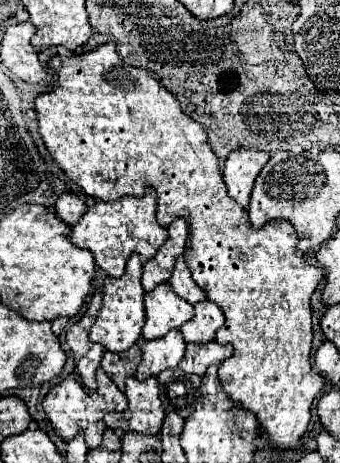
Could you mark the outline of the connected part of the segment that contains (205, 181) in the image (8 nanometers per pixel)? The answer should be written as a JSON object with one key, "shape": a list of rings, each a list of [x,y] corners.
{"shape":[[[112,41],[106,43],[106,45],[102,45],[102,47],[98,47],[98,49],[94,49],[94,51],[90,51],[90,53],[84,53],[84,55],[74,55],[74,53],[68,55],[68,57],[56,55],[56,57],[50,59],[50,67],[58,75],[58,87],[52,93],[44,93],[44,95],[38,95],[36,97],[36,113],[38,113],[38,125],[40,125],[38,131],[40,131],[40,135],[42,135],[44,143],[46,143],[46,149],[50,151],[52,159],[62,167],[62,171],[86,195],[90,195],[94,199],[100,199],[100,201],[116,201],[116,199],[120,199],[124,195],[142,195],[146,187],[152,187],[158,193],[158,223],[162,227],[168,227],[178,217],[182,217],[182,219],[188,221],[190,237],[188,237],[188,243],[186,243],[186,249],[184,249],[186,265],[190,267],[194,281],[204,289],[204,293],[208,295],[208,299],[214,301],[222,309],[222,313],[226,317],[226,323],[218,329],[216,341],[220,345],[230,343],[234,347],[234,355],[220,365],[220,381],[222,381],[222,387],[224,387],[226,393],[230,393],[230,397],[234,401],[242,403],[248,411],[252,411],[258,417],[258,423],[268,433],[272,445],[276,445],[276,447],[296,447],[298,439],[308,429],[308,423],[310,423],[310,405],[312,405],[316,393],[320,393],[322,387],[324,387],[324,377],[318,375],[312,369],[312,365],[310,365],[310,349],[312,349],[312,311],[310,311],[310,297],[316,291],[318,283],[322,281],[324,269],[322,267],[316,267],[316,265],[310,265],[302,257],[302,253],[296,249],[296,229],[292,227],[290,221],[286,221],[286,219],[274,219],[274,221],[268,221],[260,229],[254,229],[250,225],[248,211],[242,205],[234,203],[228,197],[228,193],[226,193],[226,185],[224,185],[224,179],[222,179],[222,171],[220,171],[220,165],[218,165],[218,157],[214,155],[214,151],[208,145],[206,127],[200,125],[200,123],[196,123],[194,119],[190,119],[182,111],[182,107],[176,101],[176,97],[158,79],[154,79],[146,69],[138,69],[138,67],[126,65],[118,57]]]}

